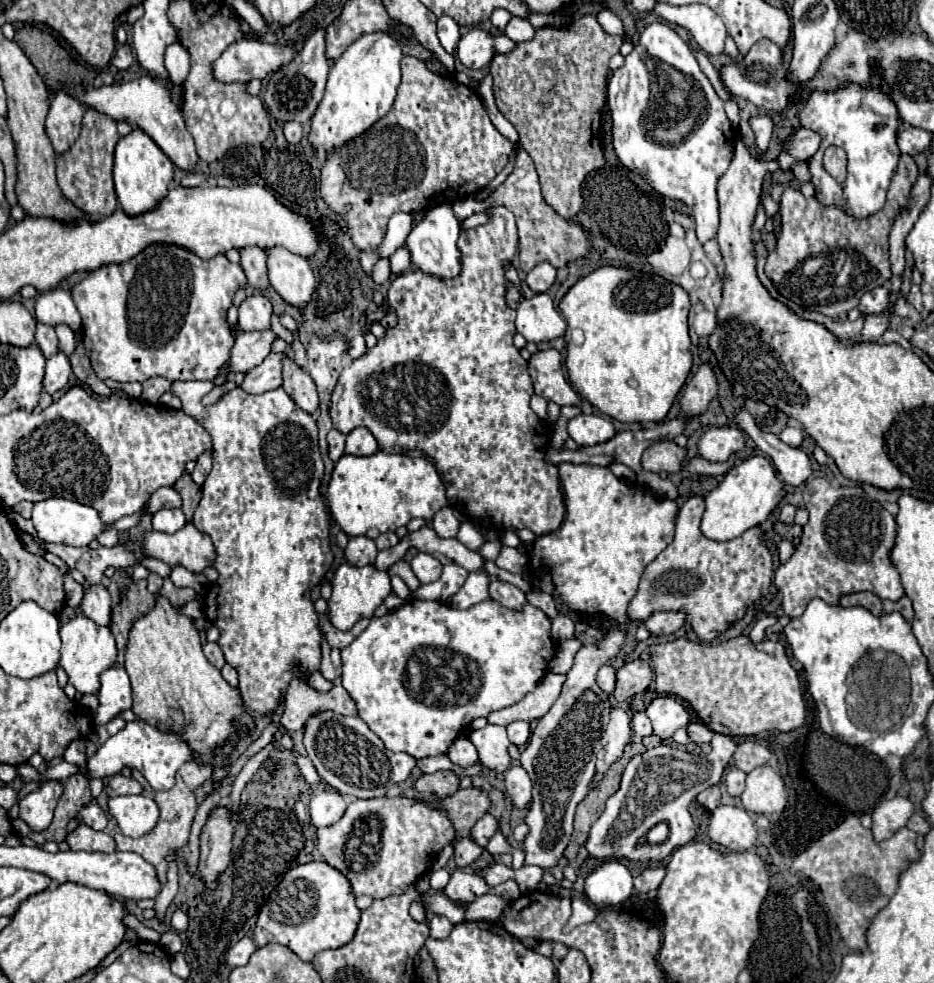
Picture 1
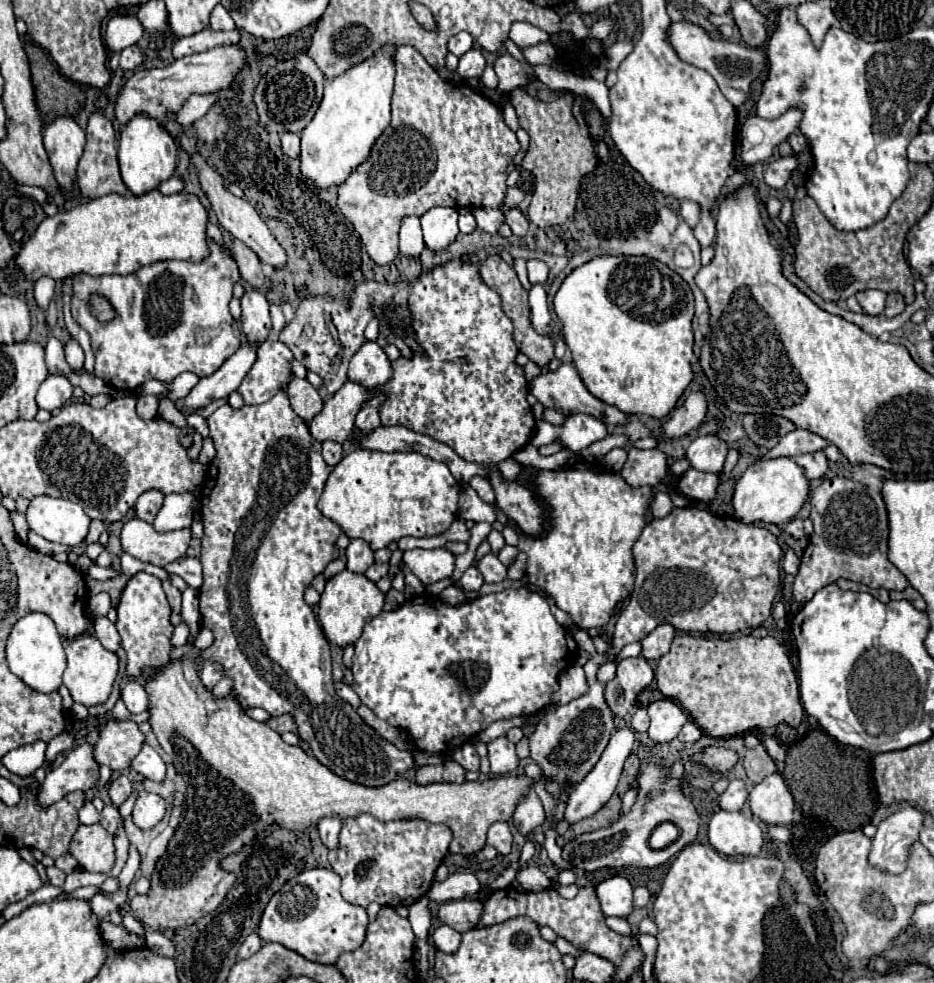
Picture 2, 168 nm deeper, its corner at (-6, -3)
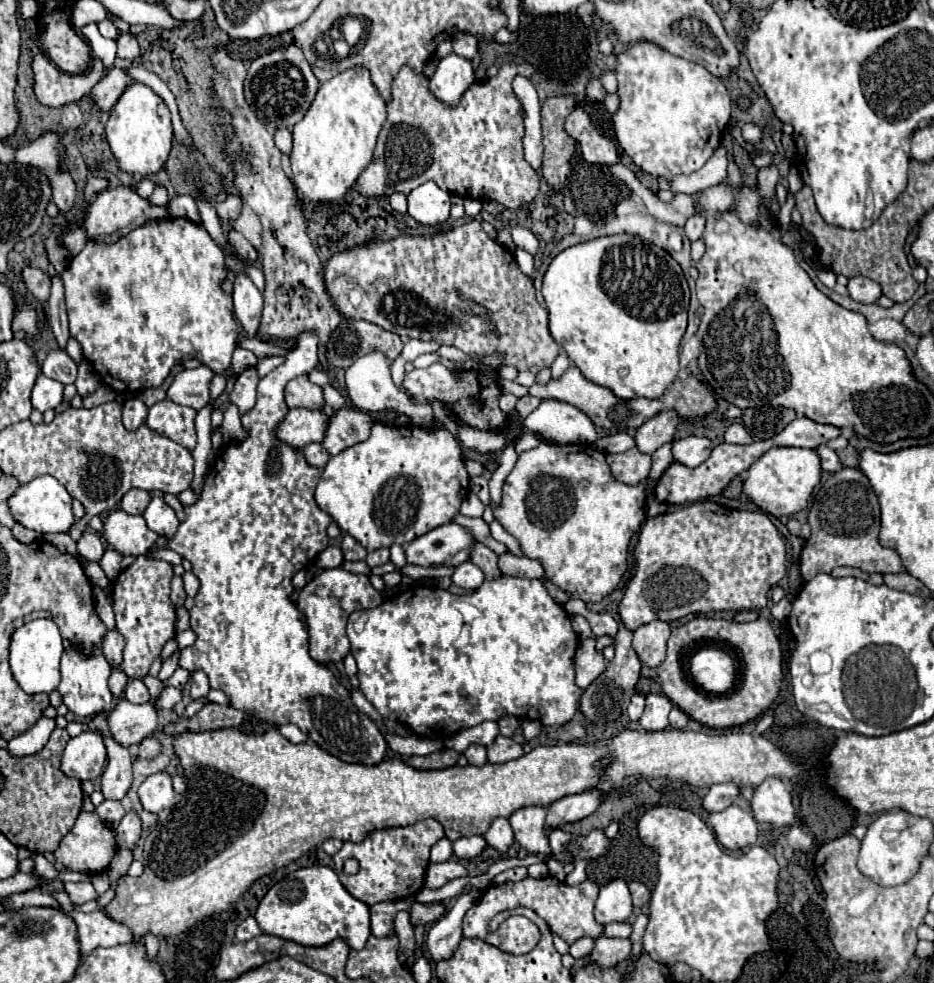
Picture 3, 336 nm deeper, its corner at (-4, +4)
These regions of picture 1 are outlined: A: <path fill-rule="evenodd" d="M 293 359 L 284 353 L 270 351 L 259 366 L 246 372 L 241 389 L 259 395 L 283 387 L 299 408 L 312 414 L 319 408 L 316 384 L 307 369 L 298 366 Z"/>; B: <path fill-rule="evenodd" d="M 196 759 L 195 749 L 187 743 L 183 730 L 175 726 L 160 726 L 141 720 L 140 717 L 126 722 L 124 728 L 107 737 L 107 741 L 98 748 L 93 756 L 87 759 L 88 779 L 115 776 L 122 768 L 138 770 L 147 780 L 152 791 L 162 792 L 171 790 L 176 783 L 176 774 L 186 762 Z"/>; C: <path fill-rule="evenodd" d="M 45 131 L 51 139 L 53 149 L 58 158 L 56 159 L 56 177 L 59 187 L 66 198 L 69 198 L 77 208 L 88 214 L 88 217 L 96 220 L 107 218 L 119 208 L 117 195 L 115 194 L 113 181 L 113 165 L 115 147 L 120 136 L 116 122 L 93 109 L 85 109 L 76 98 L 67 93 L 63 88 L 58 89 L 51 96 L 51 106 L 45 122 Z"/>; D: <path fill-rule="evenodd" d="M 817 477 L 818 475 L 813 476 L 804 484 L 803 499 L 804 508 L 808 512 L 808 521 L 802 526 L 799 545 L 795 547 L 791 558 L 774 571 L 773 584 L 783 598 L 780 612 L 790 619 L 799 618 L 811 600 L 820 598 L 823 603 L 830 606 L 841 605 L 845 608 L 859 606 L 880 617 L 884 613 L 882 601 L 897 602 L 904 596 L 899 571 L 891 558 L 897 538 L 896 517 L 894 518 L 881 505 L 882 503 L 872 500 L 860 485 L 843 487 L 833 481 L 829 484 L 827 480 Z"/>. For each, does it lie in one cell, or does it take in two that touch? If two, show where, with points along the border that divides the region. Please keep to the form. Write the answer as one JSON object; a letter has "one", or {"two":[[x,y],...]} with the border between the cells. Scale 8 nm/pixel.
{"A":{"two":[[283,354],[281,359],[282,386]]},"B":"one","C":{"two":[[85,109],[81,119],[81,132],[79,136],[58,155]]},"D":{"two":[[881,601],[870,591],[859,591],[843,595],[839,599],[840,604]]}}

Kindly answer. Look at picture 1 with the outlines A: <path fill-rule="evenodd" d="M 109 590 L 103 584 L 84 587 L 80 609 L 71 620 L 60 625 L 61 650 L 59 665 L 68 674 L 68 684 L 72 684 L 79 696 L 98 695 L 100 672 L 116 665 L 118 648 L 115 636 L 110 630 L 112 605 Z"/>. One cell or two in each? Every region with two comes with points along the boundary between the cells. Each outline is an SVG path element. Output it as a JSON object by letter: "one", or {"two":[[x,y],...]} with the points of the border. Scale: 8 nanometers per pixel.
{"A":{"two":[[78,612],[90,617],[96,623],[109,625]]}}

